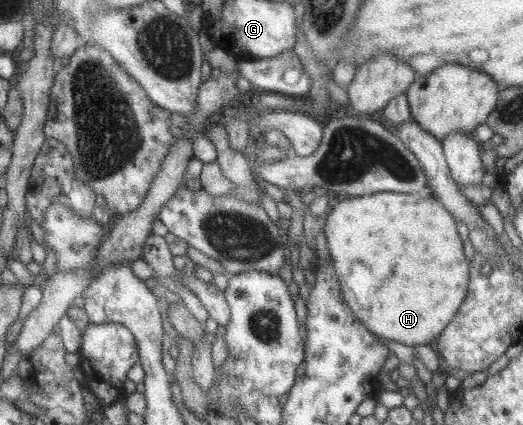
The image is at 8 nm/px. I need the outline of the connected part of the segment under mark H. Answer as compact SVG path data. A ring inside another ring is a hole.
M380 191L371 195L347 197L342 201L332 201L331 207L326 212L324 224L321 225L323 235L325 236L326 246L330 261L332 261L335 275L339 280L339 292L341 298L345 300L345 304L351 309L353 316L365 328L379 339L395 341L407 346L427 345L433 341L445 329L447 323L452 321L453 315L457 313L457 305L461 305L461 301L465 299L465 285L467 285L467 269L469 263L463 257L462 241L457 234L454 217L445 211L445 208L439 203L439 200L432 196L420 198L415 194L393 193L388 191Z

